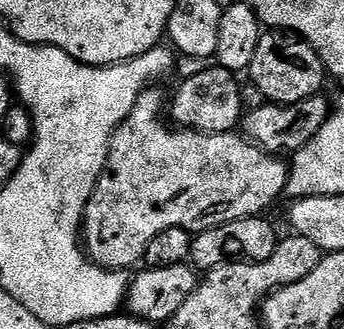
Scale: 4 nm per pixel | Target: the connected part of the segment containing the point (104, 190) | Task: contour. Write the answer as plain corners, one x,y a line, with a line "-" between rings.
146,89
111,137
109,160
89,198
83,220
83,246
98,267
110,271
136,268
145,258
147,245
163,229
182,227
196,233
231,221
261,217
277,198
285,195
290,164
284,158
269,154
241,133
208,135
202,131
174,129
168,118
161,119
164,111
166,114
166,96
164,99
157,89

